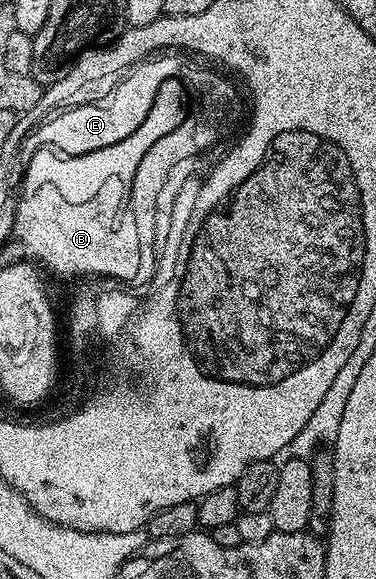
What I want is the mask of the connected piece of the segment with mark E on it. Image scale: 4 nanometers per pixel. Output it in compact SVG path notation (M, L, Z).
M162 55L157 59L147 59L131 65L113 78L114 89L107 88L98 93L96 99L91 102L68 107L51 116L41 130L41 140L50 141L52 147L56 147L60 153L80 153L98 147L113 149L122 141L129 141L134 133L138 133L143 125L146 125L150 113L154 112L162 86L166 85L167 81L185 81L184 65L174 57L177 56Z

